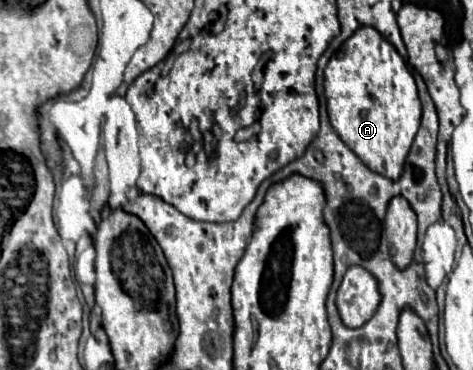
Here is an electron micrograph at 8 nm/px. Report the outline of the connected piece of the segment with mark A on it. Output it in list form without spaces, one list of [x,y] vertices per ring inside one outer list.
[[[373,27],[357,29],[341,47],[343,57],[331,57],[325,67],[325,97],[327,97],[327,113],[333,129],[345,141],[345,145],[375,173],[397,181],[403,173],[405,159],[409,155],[413,137],[419,129],[421,121],[421,101],[417,95],[417,85],[401,59],[401,55],[375,31]]]

